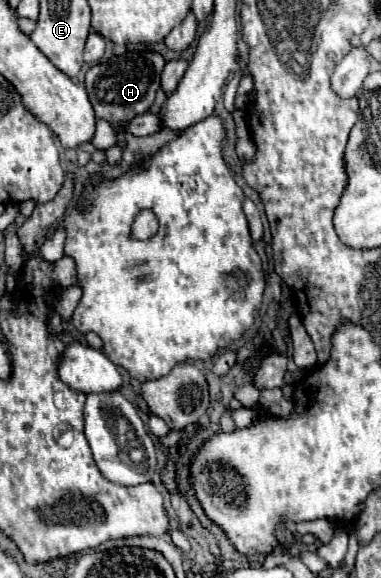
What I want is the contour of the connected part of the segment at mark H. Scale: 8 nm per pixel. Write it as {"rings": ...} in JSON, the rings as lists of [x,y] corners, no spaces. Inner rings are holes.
{"rings":[[[128,51],[124,55],[112,57],[102,65],[94,65],[86,73],[86,91],[90,103],[96,111],[96,119],[104,119],[114,127],[118,133],[120,125],[126,125],[140,113],[146,113],[154,103],[154,95],[160,89],[160,75],[166,61],[160,53],[152,51]]]}

